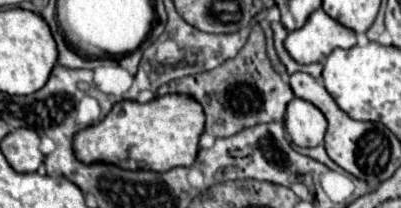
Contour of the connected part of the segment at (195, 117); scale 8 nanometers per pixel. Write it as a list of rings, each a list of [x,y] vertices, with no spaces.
[[[167,94],[145,104],[123,100],[113,106],[105,120],[75,134],[73,152],[83,164],[105,162],[127,170],[147,168],[151,172],[167,172],[195,162],[203,124],[205,114],[201,104],[183,94]]]

